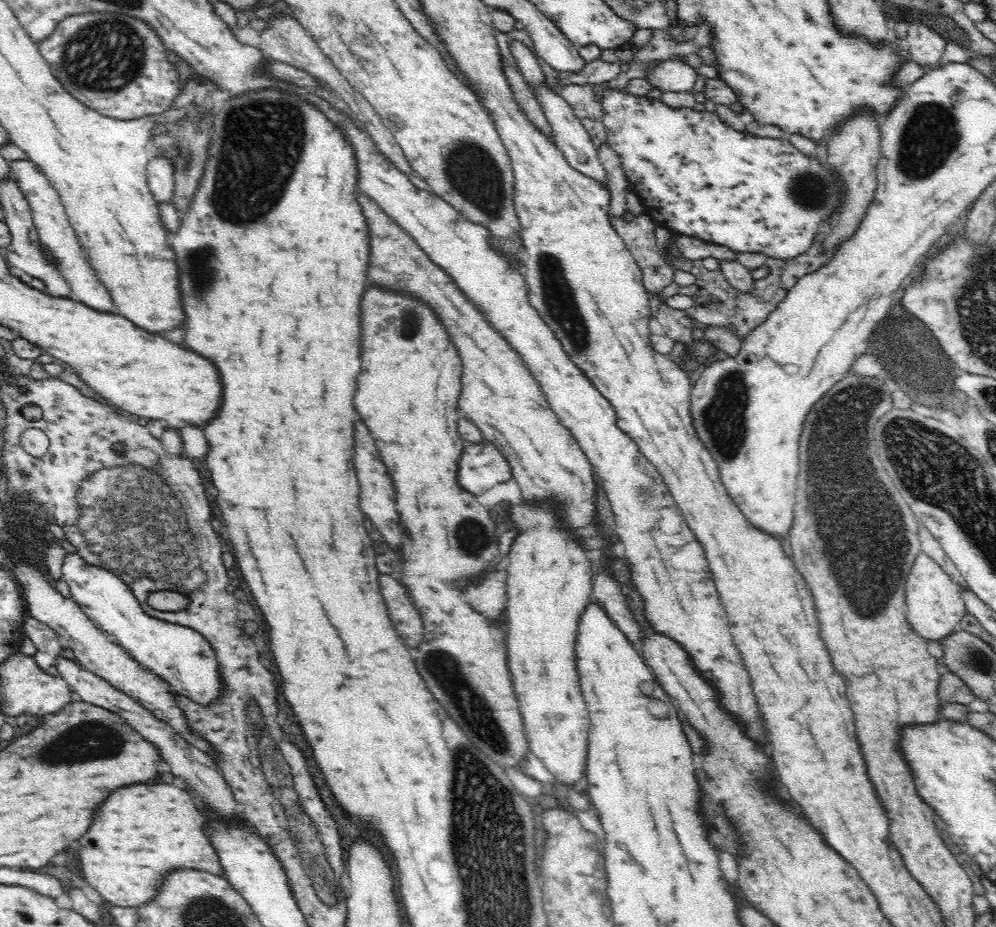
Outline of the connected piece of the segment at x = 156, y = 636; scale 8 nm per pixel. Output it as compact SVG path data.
M68 556L62 560L61 579L70 588L71 599L100 627L113 638L132 658L154 672L182 695L191 696L197 702L210 702L218 698L219 667L212 654L211 644L193 628L158 620L146 614L137 606L136 597L128 590L127 584L116 580L110 572L90 566L80 556Z

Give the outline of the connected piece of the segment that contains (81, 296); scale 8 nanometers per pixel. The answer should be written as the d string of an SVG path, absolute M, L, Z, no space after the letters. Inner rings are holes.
M30 159L7 161L7 165L20 192L23 192L30 211L32 211L32 222L39 232L39 239L50 251L50 254L56 257L59 272L69 284L71 298L88 305L90 308L98 309L98 311L117 312L108 289L95 274L87 255L81 248L82 244L73 232L73 228L69 226L63 204L59 202L59 196L49 183L47 176L44 176L44 173L40 172L36 164L32 163Z

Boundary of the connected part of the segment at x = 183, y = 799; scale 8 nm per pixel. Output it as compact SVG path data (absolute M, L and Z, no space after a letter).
M132 784L132 786L124 786L124 788L118 788L116 792L112 792L112 796L108 796L108 800L104 802L104 806L100 808L100 812L96 814L94 818L94 824L88 828L86 832L76 842L78 846L74 846L80 854L76 854L80 858L80 866L82 866L82 874L86 882L95 888L104 900L112 906L116 905L119 907L135 907L136 909L142 904L146 904L150 900L156 898L156 892L158 888L162 885L162 882L167 878L170 872L182 869L194 869L201 870L204 872L212 873L216 876L223 876L223 868L220 862L218 854L216 854L216 848L212 845L211 836L208 836L207 825L208 825L208 815L206 811L200 810L196 804L192 804L192 796L182 790L182 788L176 788L176 786L170 786L170 784Z

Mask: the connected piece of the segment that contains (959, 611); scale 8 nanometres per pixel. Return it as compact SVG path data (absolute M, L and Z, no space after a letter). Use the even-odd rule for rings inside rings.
M923 551L904 573L905 611L911 627L924 639L938 643L959 628L960 619L968 613L961 597L962 588L955 584L930 556Z

